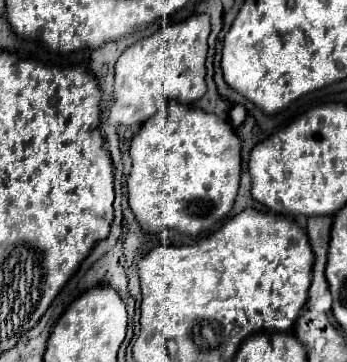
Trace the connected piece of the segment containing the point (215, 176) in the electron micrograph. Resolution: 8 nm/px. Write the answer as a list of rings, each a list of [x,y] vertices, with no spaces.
[[[169,101],[165,111],[147,119],[131,141],[133,167],[127,177],[129,207],[145,233],[175,229],[197,237],[221,221],[233,207],[241,175],[241,141],[227,119]]]

